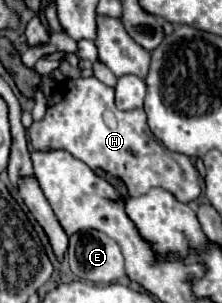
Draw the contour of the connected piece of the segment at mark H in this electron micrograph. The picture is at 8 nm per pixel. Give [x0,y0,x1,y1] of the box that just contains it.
[29,76,201,204]

